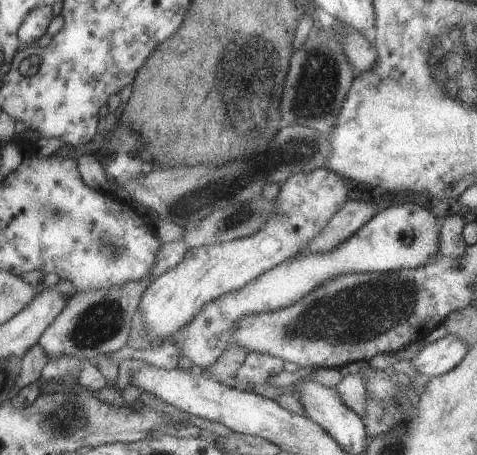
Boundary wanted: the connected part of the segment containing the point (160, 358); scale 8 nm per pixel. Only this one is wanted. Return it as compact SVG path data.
M162 341L159 347L145 351L137 351L130 348L127 344L116 353L109 353L108 356L118 364L122 359L136 359L152 365L153 367L163 369L176 368L179 348L170 342Z

